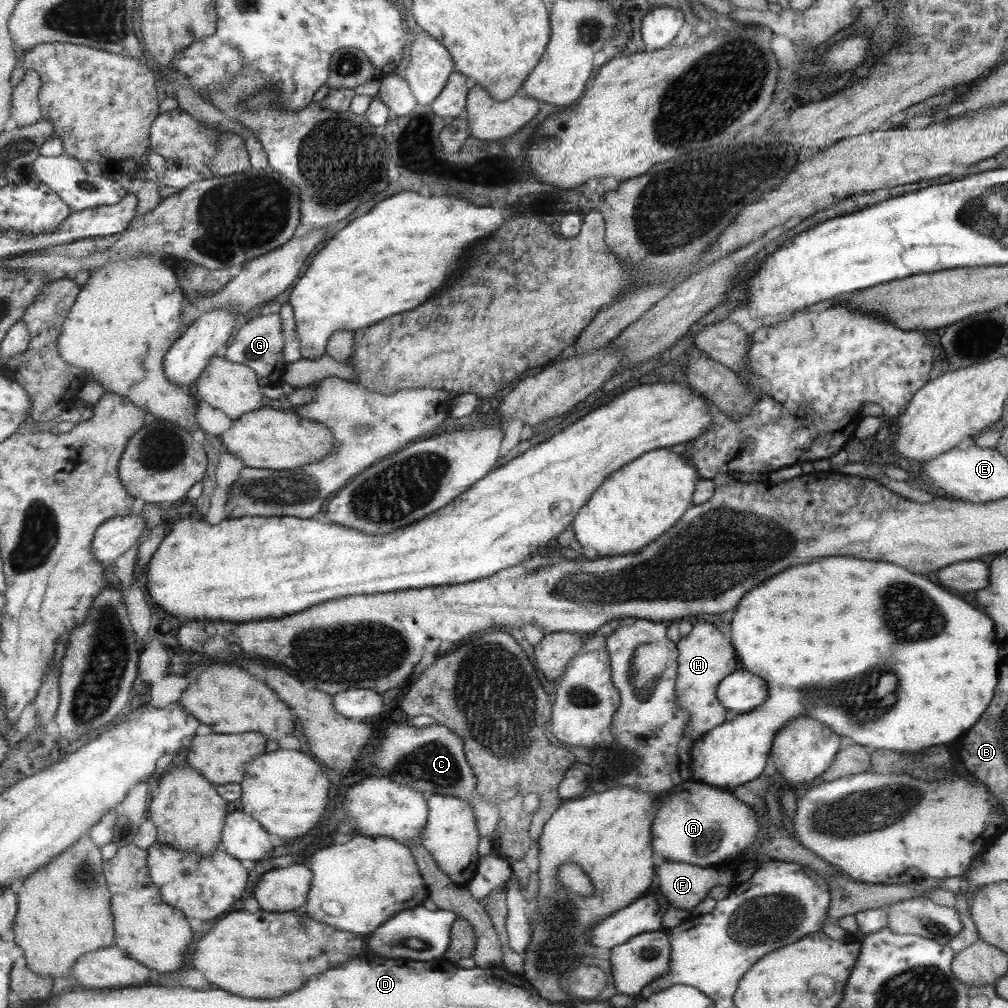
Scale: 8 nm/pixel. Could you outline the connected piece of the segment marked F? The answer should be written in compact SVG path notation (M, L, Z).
M664 860L657 867L660 895L670 906L691 914L691 910L707 898L707 892L714 886L733 888L735 867L701 867L685 862Z

